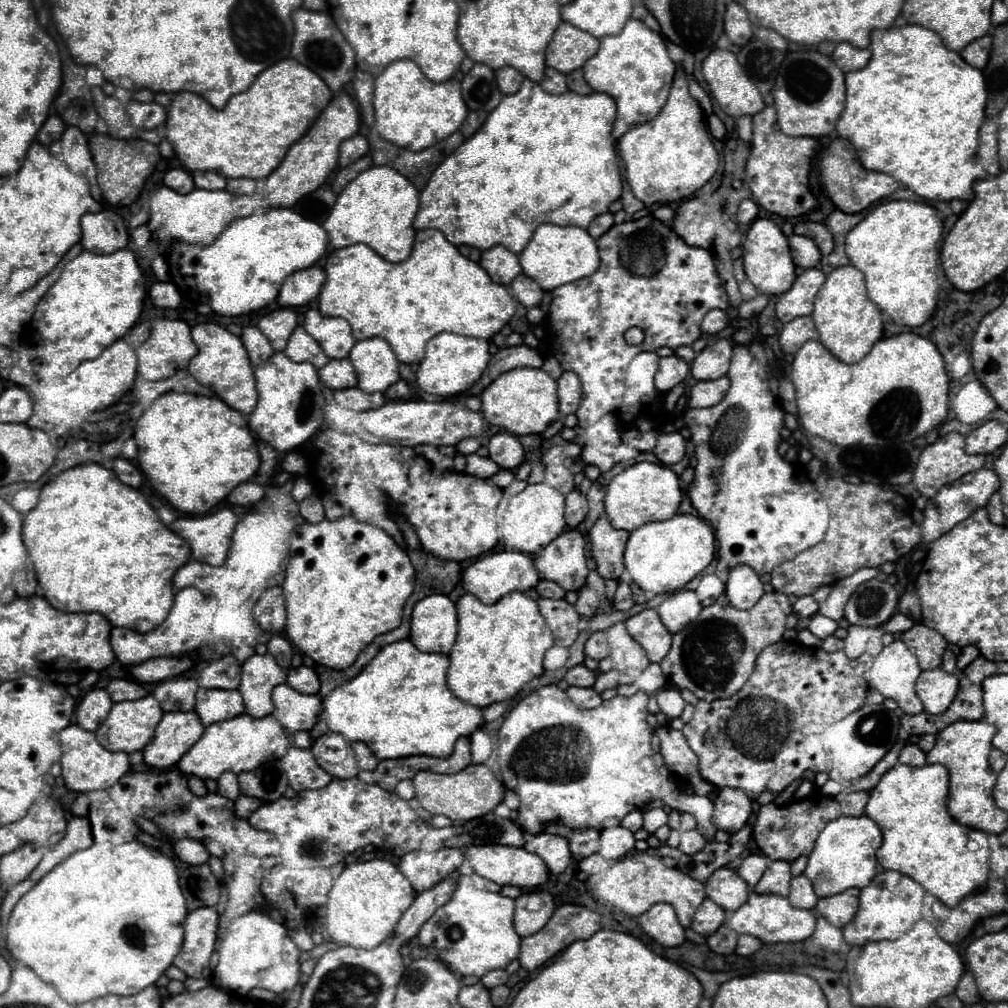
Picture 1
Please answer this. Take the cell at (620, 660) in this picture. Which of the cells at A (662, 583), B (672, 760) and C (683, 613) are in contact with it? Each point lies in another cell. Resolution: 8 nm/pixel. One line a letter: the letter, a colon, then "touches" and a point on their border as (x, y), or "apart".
A: apart
B: apart
C: apart

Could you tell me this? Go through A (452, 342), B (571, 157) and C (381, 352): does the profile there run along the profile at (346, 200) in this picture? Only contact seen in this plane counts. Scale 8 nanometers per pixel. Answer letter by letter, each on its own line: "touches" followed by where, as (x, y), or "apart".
A: apart
B: touches (416, 212)
C: apart

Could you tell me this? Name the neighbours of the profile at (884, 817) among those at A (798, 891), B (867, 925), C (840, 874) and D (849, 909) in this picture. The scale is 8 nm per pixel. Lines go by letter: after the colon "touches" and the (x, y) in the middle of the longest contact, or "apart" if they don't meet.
A: apart
B: touches (907, 875)
C: touches (881, 835)
D: apart

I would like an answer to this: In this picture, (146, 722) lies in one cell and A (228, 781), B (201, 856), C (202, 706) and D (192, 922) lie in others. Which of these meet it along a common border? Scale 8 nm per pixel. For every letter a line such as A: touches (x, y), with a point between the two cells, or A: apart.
A: apart
B: apart
C: apart
D: apart

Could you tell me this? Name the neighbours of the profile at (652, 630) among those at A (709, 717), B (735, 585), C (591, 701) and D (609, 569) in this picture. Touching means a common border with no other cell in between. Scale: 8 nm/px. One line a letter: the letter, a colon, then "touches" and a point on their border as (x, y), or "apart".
A: apart
B: apart
C: apart
D: apart

